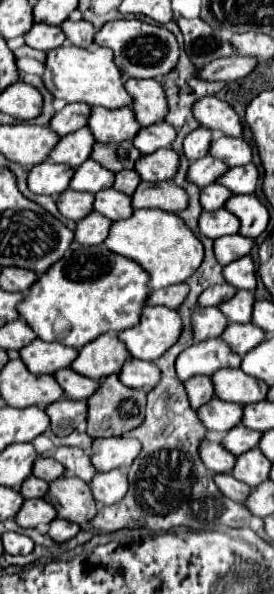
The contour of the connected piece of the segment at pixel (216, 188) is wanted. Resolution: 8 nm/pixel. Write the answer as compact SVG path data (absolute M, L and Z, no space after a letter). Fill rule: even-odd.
M213 183L213 185L209 185L201 191L201 205L203 205L205 211L217 211L217 209L225 207L227 197L231 197L231 195L233 193L227 191L223 185Z

